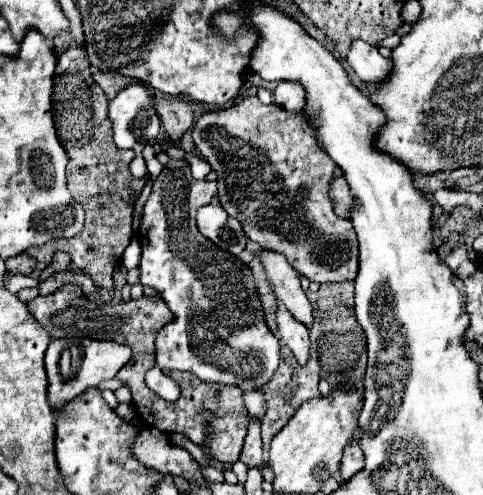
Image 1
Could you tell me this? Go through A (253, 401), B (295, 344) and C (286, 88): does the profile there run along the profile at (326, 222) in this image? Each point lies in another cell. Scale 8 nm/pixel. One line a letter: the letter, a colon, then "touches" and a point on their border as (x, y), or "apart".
A: apart
B: apart
C: touches (285, 107)

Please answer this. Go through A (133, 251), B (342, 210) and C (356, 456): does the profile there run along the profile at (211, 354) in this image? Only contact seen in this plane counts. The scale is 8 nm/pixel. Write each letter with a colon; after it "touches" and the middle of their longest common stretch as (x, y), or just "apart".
A: touches (141, 249)
B: apart
C: apart

